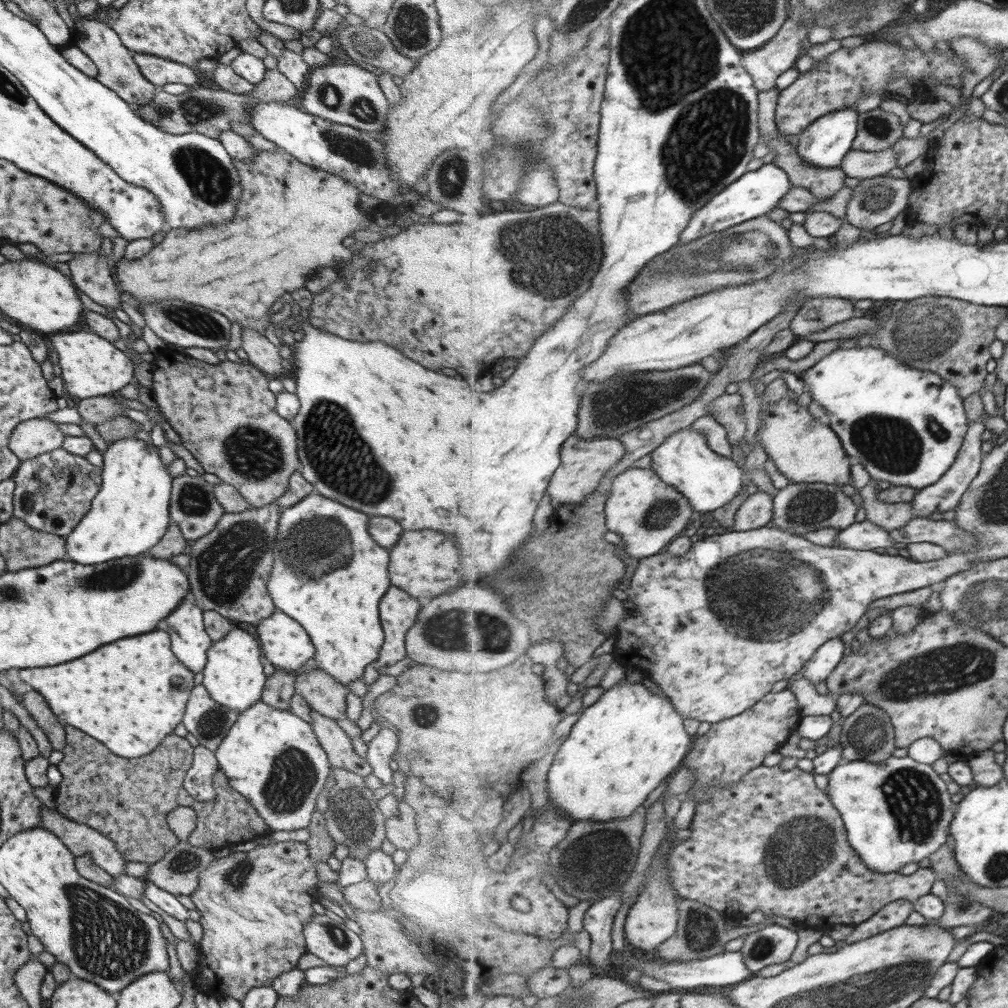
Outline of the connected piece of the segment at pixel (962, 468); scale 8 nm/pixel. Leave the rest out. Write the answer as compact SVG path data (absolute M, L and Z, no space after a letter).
M988 414L982 415L978 420L971 423L971 428L968 434L968 441L965 443L964 448L960 451L959 460L947 472L943 480L932 485L931 487L923 488L912 502L915 504L915 511L917 516L928 517L936 512L950 512L950 510L957 510L963 502L964 495L972 486L972 483L978 478L980 471L983 467L983 460L985 454L982 452L982 443L984 442L984 432L988 430L987 425Z

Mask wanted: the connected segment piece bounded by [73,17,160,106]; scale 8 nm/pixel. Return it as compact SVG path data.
M83 17L76 22L76 33L74 46L78 47L84 54L87 54L97 66L98 82L113 90L120 98L132 106L148 104L155 97L160 89L152 84L140 71L139 66L134 62L133 53L120 40L118 33L106 22Z

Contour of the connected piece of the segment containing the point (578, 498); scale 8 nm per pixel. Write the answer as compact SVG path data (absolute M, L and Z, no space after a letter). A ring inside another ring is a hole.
M575 433L564 446L563 464L556 471L549 486L554 506L560 510L564 505L578 505L586 498L599 490L599 484L604 480L611 470L623 462L627 456L627 448L622 439L617 438L595 438L586 440Z

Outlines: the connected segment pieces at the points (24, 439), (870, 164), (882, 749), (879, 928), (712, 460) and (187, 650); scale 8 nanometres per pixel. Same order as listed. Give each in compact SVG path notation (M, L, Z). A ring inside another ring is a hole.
M32 418L15 426L9 440L10 450L22 461L52 452L63 446L66 435L48 419Z
M895 146L882 152L851 150L841 167L848 177L872 179L888 175L894 168L900 168L900 157Z
M870 703L864 704L856 714L852 714L846 719L840 742L844 747L841 764L861 760L882 762L893 757L894 750L899 747L892 717L886 710Z
M909 899L891 902L879 914L875 914L871 921L856 927L853 933L847 936L845 941L848 945L851 945L877 934L904 926L914 910L916 910L915 903Z
M686 428L673 434L652 456L653 469L668 484L681 490L698 512L705 513L728 506L744 488L744 470L738 466L738 462L712 449L708 437L695 428Z
M186 596L167 616L167 634L172 640L172 652L192 674L201 672L207 662L207 651L213 644L203 621L203 610L192 596Z

